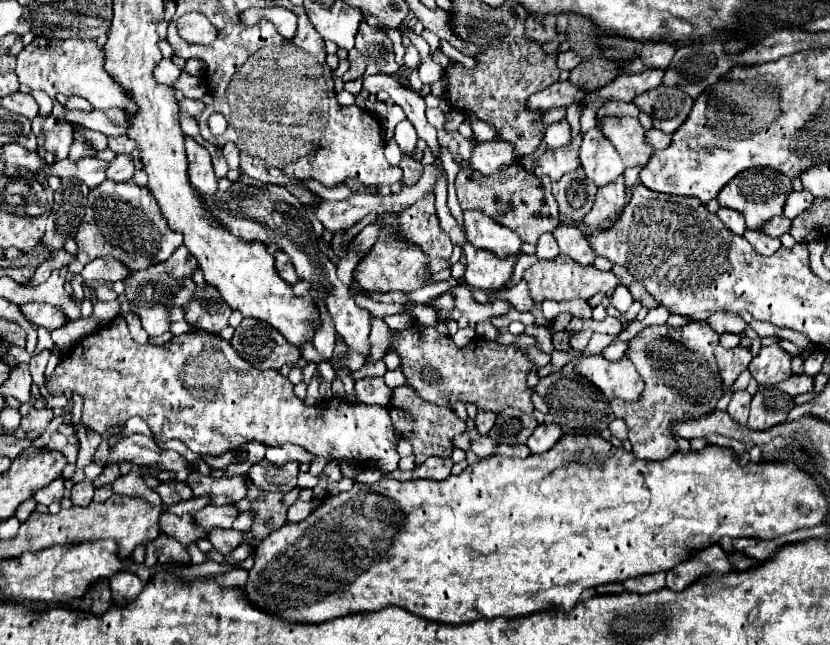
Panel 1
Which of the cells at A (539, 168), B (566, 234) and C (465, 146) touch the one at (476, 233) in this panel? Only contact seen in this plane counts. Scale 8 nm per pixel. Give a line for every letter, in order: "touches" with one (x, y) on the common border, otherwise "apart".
A: apart
B: apart
C: apart

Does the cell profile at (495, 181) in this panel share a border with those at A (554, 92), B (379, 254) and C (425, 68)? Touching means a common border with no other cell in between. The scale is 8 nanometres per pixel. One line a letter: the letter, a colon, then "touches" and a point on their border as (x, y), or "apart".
A: apart
B: apart
C: apart

